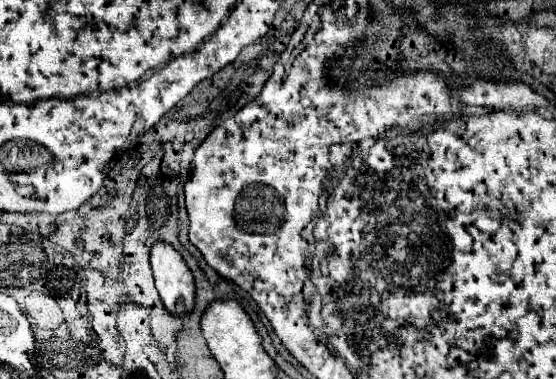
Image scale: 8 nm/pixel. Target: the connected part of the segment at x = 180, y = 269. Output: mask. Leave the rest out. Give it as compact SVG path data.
M156 241L150 251L150 263L164 307L178 315L190 313L194 305L194 277L180 251L168 241Z

